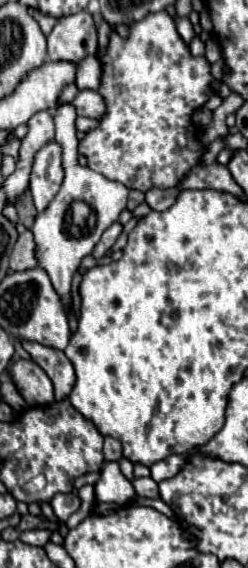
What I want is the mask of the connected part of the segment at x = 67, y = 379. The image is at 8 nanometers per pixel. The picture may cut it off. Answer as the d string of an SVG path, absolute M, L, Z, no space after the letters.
M22 341L22 347L50 377L50 381L54 385L56 401L66 399L70 395L70 391L74 389L76 375L74 375L74 367L72 367L70 359L66 359L64 351L58 351L58 349L52 349L42 343L34 343L34 341Z

